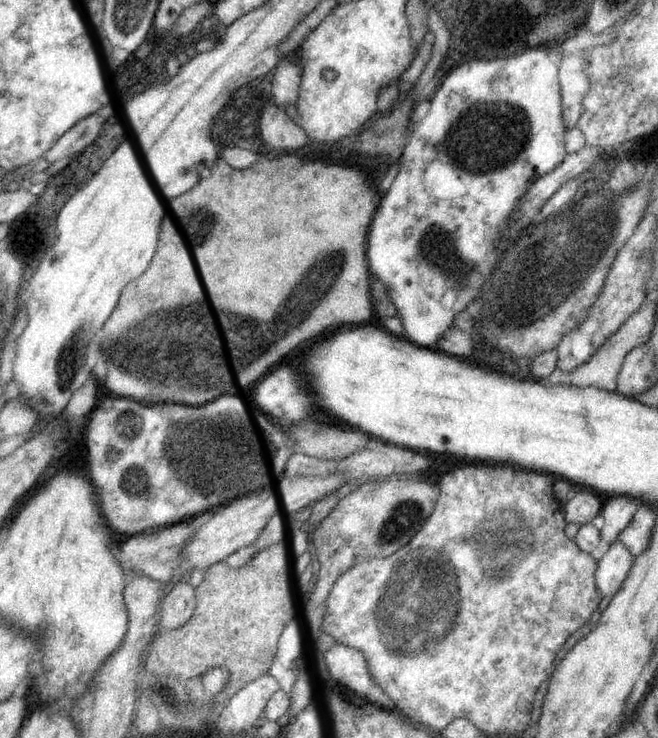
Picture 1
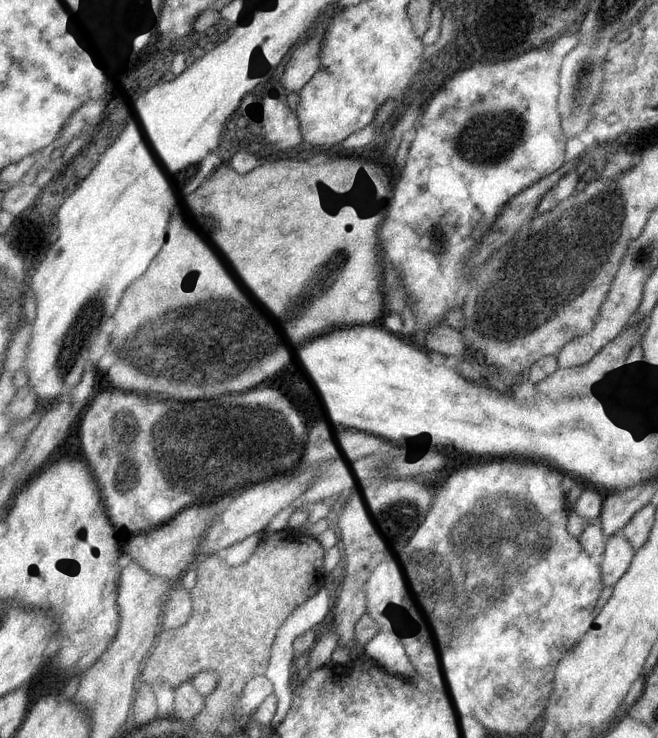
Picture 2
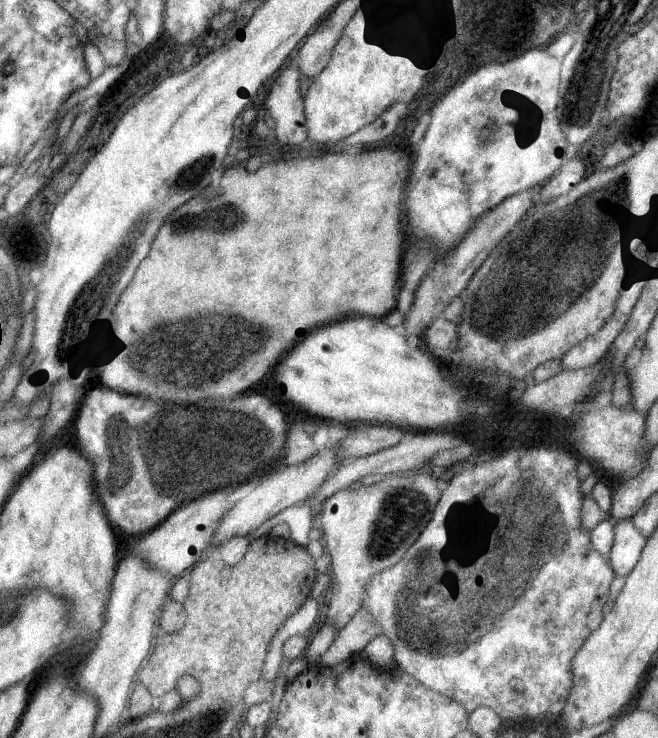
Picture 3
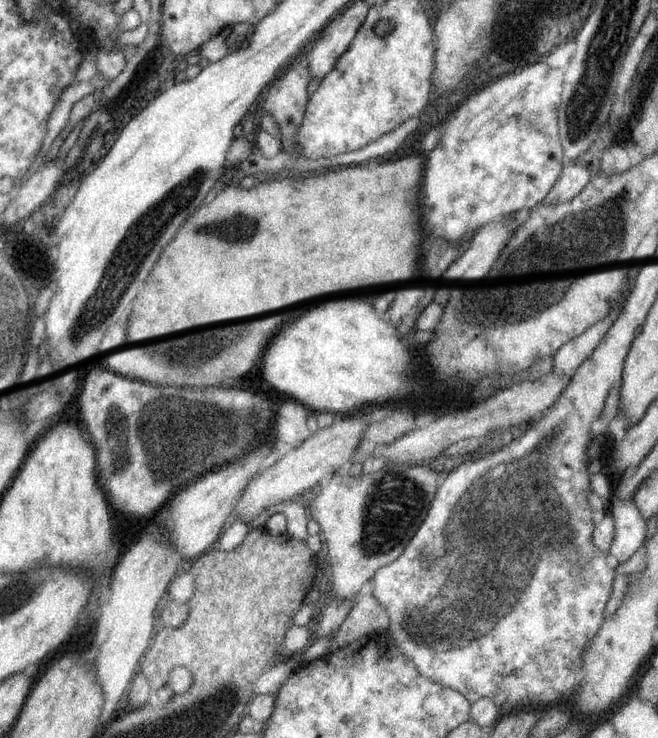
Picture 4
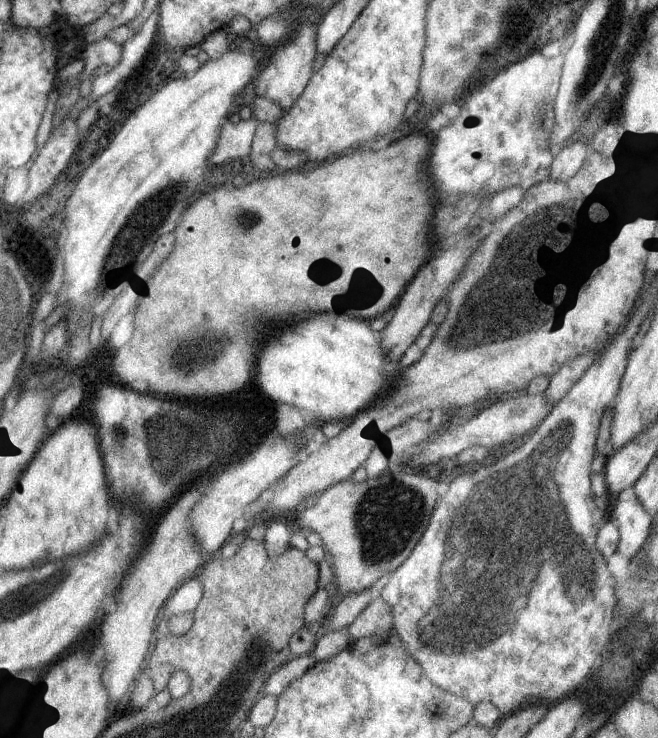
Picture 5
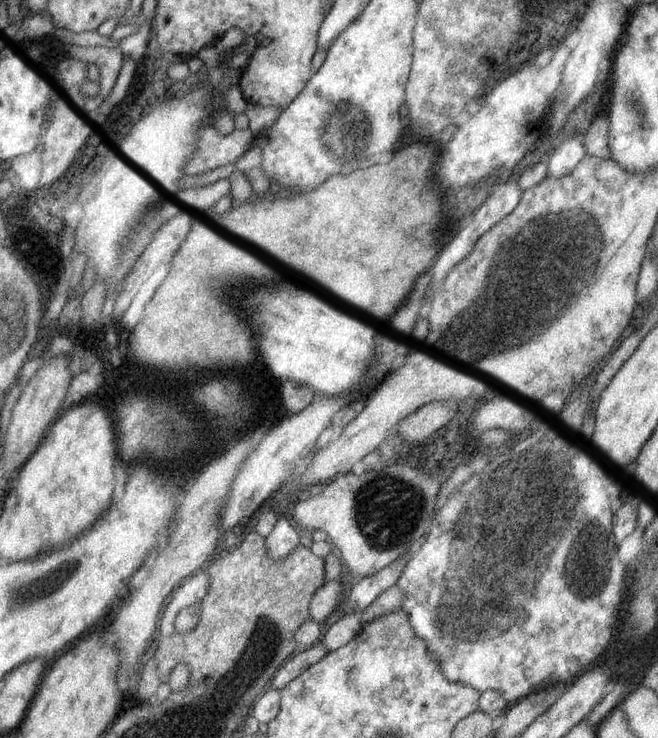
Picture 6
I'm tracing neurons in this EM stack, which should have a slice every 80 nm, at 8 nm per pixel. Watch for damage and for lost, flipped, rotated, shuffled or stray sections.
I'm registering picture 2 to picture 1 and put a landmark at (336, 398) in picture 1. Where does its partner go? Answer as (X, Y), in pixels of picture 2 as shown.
(334, 401)

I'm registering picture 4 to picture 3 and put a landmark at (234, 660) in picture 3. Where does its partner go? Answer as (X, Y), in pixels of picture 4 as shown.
(233, 654)

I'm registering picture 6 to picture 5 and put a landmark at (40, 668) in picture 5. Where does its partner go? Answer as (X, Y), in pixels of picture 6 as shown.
(43, 664)

